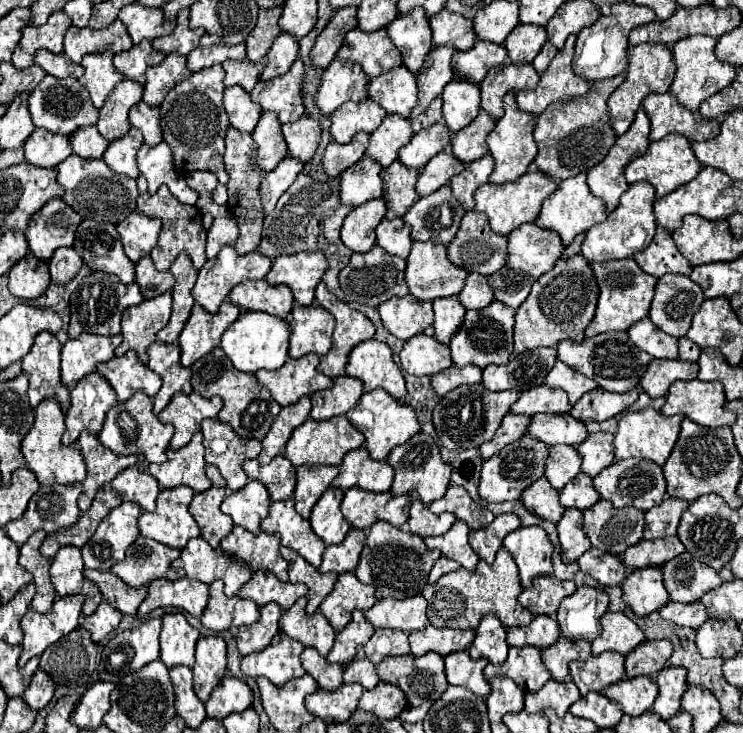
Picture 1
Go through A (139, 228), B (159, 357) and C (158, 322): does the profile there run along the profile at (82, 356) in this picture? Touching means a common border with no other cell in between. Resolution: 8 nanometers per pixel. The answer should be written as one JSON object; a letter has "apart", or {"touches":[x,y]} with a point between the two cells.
{"A":"apart","B":"apart","C":{"touches":[118,344]}}

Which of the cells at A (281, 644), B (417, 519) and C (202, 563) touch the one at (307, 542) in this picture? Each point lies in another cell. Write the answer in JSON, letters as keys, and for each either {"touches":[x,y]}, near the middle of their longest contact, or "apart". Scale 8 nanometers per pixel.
{"A":"apart","B":"apart","C":"apart"}

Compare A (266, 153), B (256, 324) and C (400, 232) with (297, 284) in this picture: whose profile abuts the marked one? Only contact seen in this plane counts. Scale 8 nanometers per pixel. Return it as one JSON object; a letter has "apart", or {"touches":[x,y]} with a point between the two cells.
{"A":"apart","B":"apart","C":"apart"}

